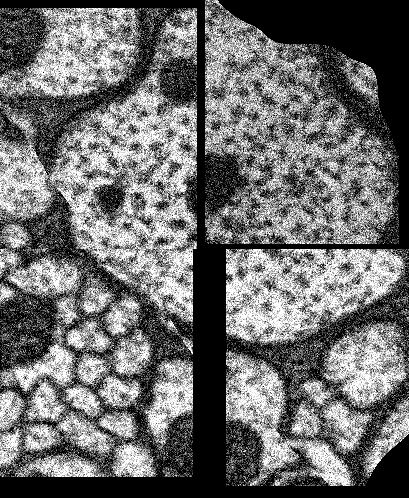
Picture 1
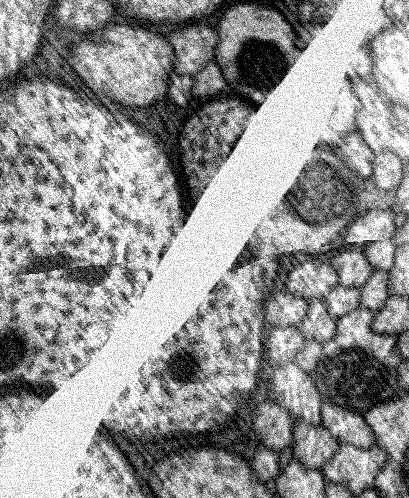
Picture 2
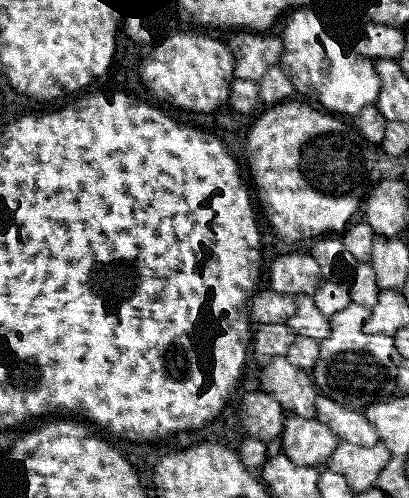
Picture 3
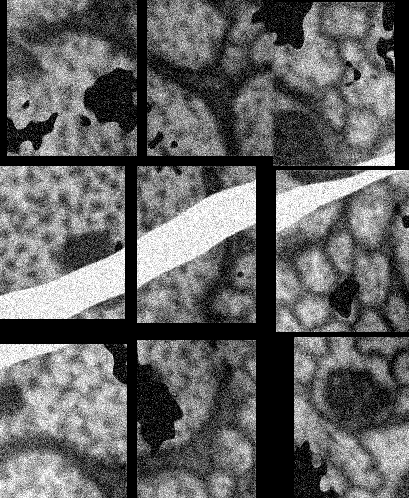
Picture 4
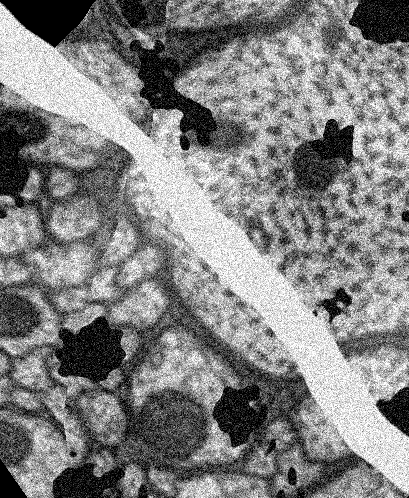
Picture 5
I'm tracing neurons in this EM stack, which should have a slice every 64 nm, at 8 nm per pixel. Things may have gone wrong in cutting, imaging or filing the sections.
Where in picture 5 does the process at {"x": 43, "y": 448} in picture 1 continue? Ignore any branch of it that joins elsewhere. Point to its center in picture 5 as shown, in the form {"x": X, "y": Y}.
{"x": 27, "y": 400}

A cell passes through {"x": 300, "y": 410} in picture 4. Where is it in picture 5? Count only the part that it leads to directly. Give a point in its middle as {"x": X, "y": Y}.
{"x": 65, "y": 267}

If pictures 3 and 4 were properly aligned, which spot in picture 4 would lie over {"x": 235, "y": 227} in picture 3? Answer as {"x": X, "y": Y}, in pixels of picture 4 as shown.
{"x": 185, "y": 183}

